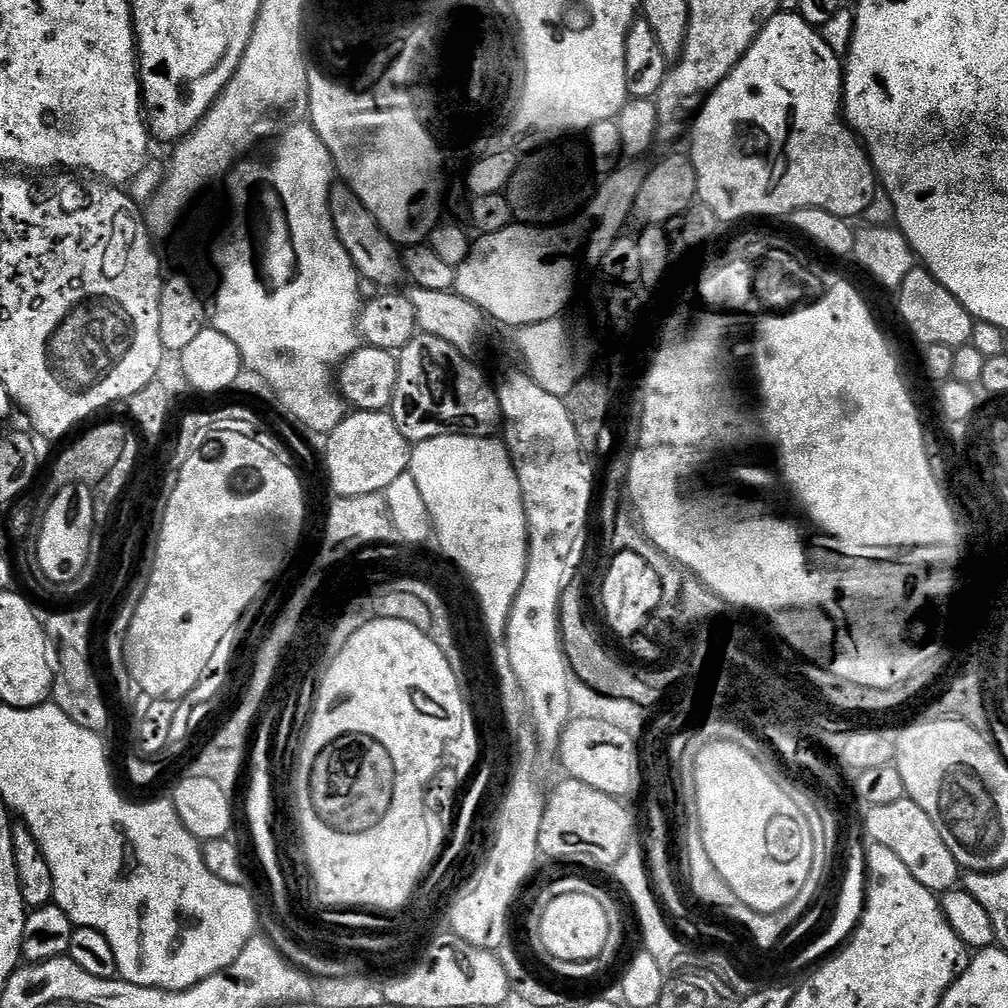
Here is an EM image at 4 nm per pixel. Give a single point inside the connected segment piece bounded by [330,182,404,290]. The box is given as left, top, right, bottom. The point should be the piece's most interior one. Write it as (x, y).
(376, 257)

